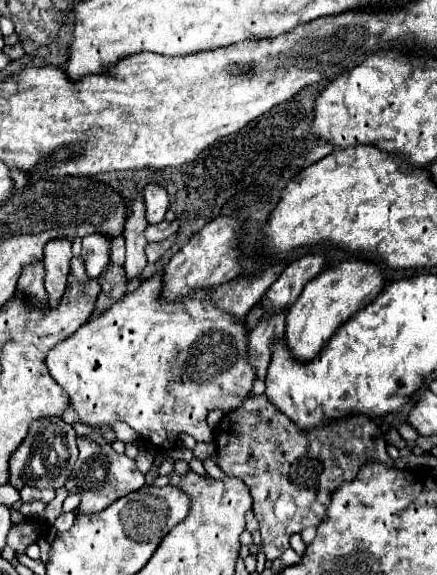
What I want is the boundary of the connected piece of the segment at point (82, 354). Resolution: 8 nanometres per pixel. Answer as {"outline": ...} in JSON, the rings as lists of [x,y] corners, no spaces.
{"outline":[[[153,276],[145,282],[141,282],[141,286],[123,296],[119,302],[115,302],[107,312],[103,312],[99,318],[83,324],[73,336],[69,336],[65,342],[57,344],[49,354],[47,354],[47,368],[49,368],[49,374],[55,378],[55,382],[67,392],[67,396],[71,398],[71,406],[75,408],[75,412],[79,414],[79,422],[87,424],[87,426],[93,426],[93,428],[101,428],[101,426],[107,426],[111,430],[113,422],[125,422],[129,424],[139,436],[141,440],[147,440],[153,447],[161,447],[167,440],[167,448],[173,448],[179,440],[181,434],[191,434],[197,442],[207,442],[211,438],[211,430],[205,422],[207,414],[211,410],[221,410],[223,414],[231,412],[231,410],[237,410],[243,400],[247,398],[247,394],[251,392],[251,384],[253,384],[253,368],[249,366],[249,362],[245,362],[245,350],[247,350],[247,332],[245,332],[245,326],[243,322],[237,322],[235,318],[231,318],[229,314],[217,310],[209,298],[209,290],[203,290],[201,296],[193,294],[189,298],[185,298],[185,302],[157,302],[157,298],[161,296],[161,276]]]}

